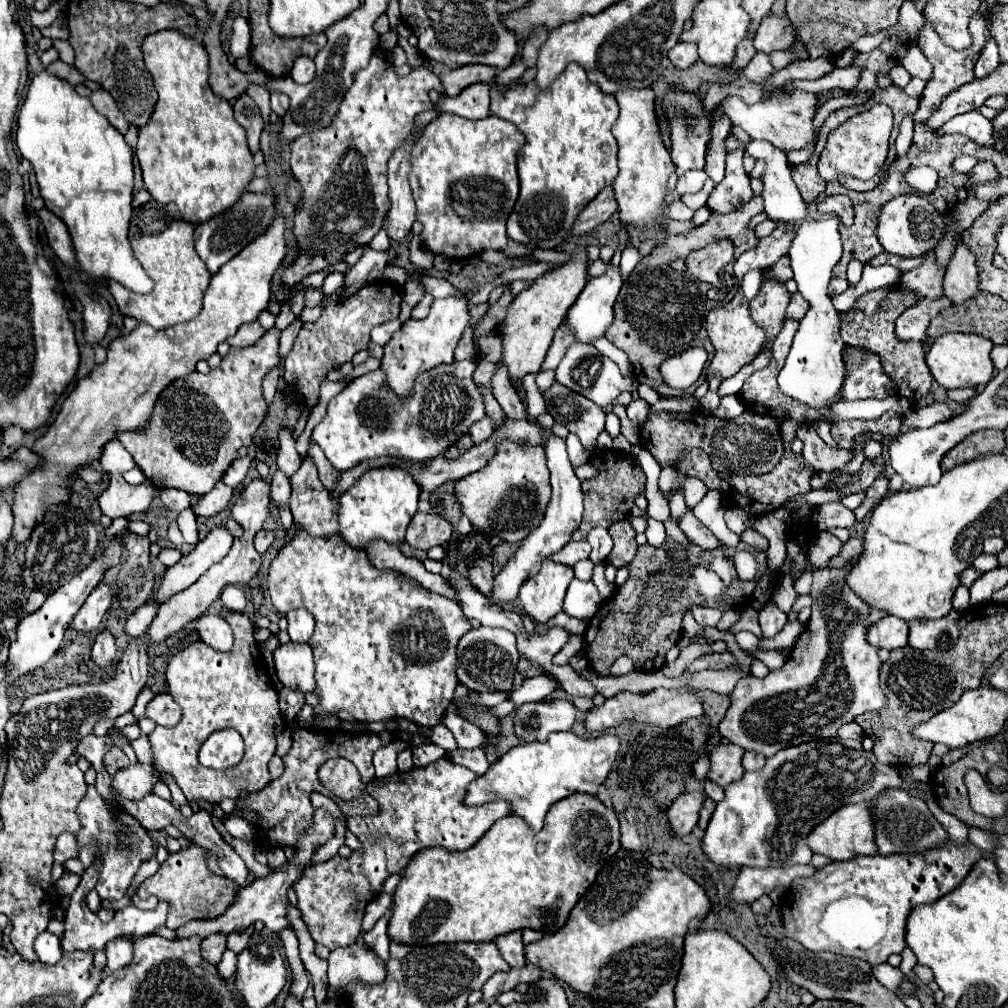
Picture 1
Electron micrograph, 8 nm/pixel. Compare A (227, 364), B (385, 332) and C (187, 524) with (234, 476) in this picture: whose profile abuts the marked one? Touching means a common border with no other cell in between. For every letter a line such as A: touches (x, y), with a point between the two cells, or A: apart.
A: touches (228, 467)
B: apart
C: apart

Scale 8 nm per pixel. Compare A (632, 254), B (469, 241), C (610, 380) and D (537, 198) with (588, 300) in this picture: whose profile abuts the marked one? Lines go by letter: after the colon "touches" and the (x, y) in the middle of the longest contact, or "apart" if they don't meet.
A: touches (620, 272)
B: apart
C: touches (583, 342)
D: apart

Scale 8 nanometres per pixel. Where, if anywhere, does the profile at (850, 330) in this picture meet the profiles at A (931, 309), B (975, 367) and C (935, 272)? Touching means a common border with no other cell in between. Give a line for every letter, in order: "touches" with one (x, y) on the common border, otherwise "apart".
A: touches (895, 327)
B: touches (928, 366)
C: touches (911, 290)

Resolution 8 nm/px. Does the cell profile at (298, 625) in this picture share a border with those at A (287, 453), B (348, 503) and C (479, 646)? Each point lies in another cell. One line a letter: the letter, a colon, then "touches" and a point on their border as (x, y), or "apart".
A: apart
B: apart
C: apart

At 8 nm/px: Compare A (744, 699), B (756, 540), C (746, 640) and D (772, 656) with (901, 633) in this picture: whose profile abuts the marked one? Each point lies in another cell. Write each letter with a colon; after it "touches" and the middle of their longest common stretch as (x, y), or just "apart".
A: touches (868, 640)
B: apart
C: apart
D: apart

